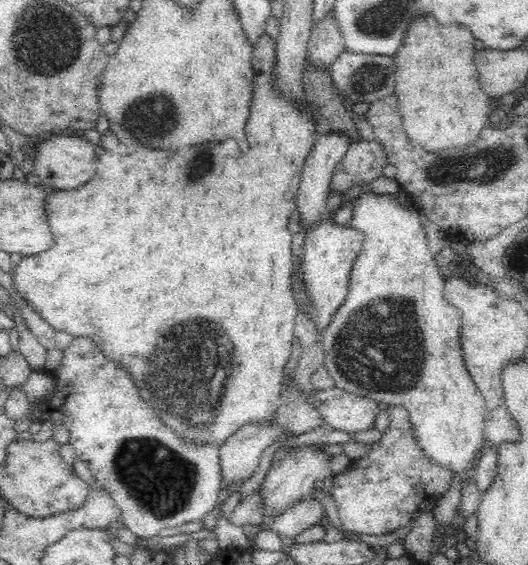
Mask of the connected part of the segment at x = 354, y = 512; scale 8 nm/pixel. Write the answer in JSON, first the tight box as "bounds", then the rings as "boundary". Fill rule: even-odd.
{"bounds":[331,405,453,535],"boundary":[[[389,405],[386,411],[389,413],[389,425],[385,430],[382,431],[383,437],[379,442],[375,442],[372,445],[371,450],[361,458],[352,459],[351,463],[347,466],[348,469],[343,469],[341,472],[333,474],[334,475],[334,483],[332,485],[331,495],[335,499],[337,508],[338,508],[338,517],[339,522],[341,524],[342,530],[346,532],[353,533],[355,535],[384,535],[392,530],[397,530],[398,528],[403,528],[407,526],[407,524],[411,524],[423,514],[423,512],[430,512],[435,508],[435,504],[437,500],[439,500],[447,490],[449,490],[449,484],[451,484],[451,478],[453,478],[453,474],[450,470],[435,464],[430,461],[430,458],[423,452],[423,449],[417,443],[417,439],[414,436],[414,427],[410,423],[408,419],[408,413],[404,410],[402,406],[393,406]]]}

